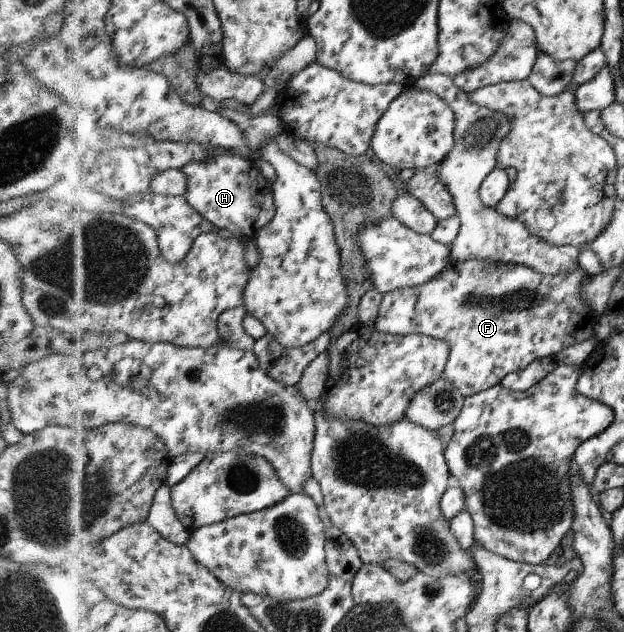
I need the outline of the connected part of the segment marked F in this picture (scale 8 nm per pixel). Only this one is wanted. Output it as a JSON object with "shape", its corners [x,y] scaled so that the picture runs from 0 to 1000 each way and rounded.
{"shape":[[[771,407],[740,415],[729,411],[704,437],[678,451],[614,465],[599,514],[614,527],[675,528],[718,541],[723,562],[708,600],[724,604],[747,630],[793,612],[816,590],[845,582],[853,571],[885,565],[901,552],[954,533],[962,498],[950,495],[931,470],[931,457],[942,438],[934,424],[905,435],[877,435],[838,418],[790,419],[790,413],[774,413]]]}

